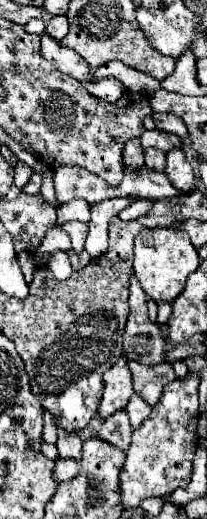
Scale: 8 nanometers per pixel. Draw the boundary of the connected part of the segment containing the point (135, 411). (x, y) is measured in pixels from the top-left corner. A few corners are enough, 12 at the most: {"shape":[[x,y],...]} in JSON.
{"shape":[[133,395],[125,411],[131,427],[137,429],[153,407]]}

